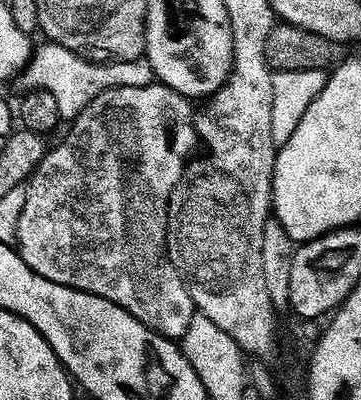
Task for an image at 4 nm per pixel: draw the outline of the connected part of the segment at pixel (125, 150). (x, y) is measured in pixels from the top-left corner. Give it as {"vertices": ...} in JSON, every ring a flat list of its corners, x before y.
{"vertices":[[160,82,138,88,112,88,99,98,95,98,83,110,81,116,72,121,70,128,73,129,70,130,69,137,54,152,53,149,46,151,45,161,35,170,35,174,29,180,25,188,27,204,23,206,23,214,19,218,16,243,23,262,27,262,27,266,31,266,31,270,35,270,35,274,39,274,51,282,59,282,59,286,67,286,80,292,90,292,99,298,107,298,111,302,115,302,115,306,123,306,123,310,127,310,127,314,139,318,139,322,143,322,143,326,147,326,152,332,157,332,166,340,174,342,184,341,195,315,189,287,182,282,181,276,171,262,167,242,171,194,175,190,175,186,179,186,179,182,184,178,185,169,194,155,192,152,199,148,195,108,192,106,194,105,188,99]]}

